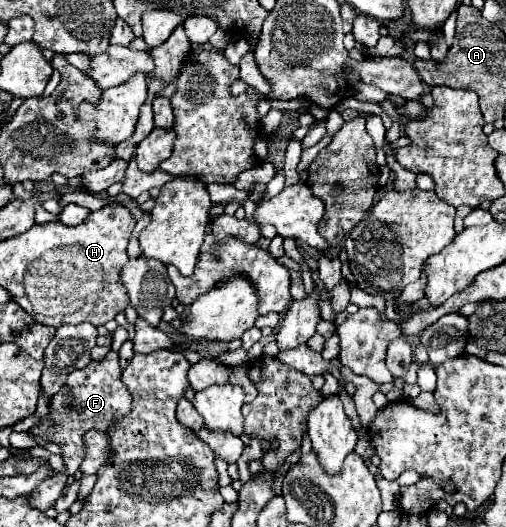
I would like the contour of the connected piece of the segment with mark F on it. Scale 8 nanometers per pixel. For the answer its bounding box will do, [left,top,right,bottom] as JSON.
[31,351,133,511]

